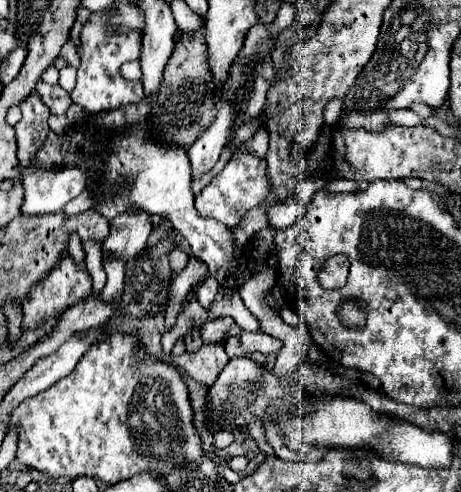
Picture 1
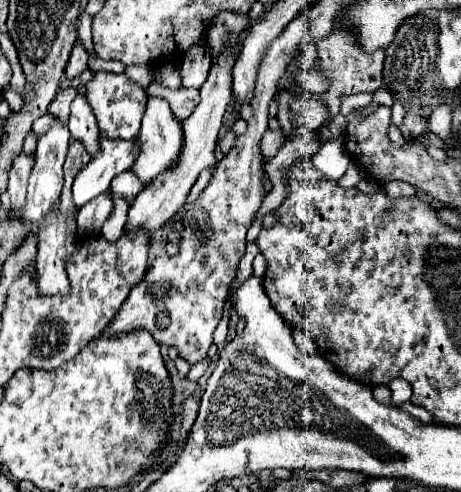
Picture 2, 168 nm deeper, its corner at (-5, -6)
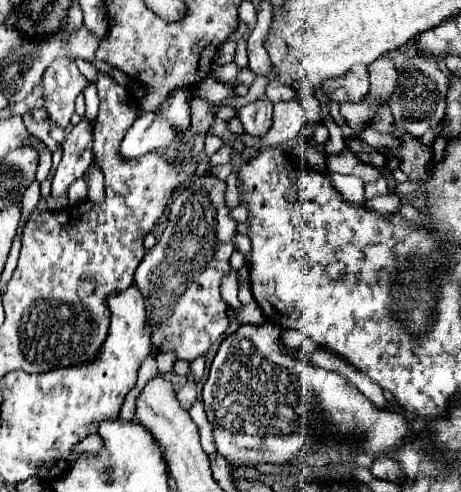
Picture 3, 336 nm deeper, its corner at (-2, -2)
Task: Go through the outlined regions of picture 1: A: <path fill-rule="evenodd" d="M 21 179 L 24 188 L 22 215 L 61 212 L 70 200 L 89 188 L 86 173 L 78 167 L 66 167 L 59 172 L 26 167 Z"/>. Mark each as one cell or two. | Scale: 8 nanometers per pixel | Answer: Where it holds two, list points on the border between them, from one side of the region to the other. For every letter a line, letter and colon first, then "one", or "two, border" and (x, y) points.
A: one

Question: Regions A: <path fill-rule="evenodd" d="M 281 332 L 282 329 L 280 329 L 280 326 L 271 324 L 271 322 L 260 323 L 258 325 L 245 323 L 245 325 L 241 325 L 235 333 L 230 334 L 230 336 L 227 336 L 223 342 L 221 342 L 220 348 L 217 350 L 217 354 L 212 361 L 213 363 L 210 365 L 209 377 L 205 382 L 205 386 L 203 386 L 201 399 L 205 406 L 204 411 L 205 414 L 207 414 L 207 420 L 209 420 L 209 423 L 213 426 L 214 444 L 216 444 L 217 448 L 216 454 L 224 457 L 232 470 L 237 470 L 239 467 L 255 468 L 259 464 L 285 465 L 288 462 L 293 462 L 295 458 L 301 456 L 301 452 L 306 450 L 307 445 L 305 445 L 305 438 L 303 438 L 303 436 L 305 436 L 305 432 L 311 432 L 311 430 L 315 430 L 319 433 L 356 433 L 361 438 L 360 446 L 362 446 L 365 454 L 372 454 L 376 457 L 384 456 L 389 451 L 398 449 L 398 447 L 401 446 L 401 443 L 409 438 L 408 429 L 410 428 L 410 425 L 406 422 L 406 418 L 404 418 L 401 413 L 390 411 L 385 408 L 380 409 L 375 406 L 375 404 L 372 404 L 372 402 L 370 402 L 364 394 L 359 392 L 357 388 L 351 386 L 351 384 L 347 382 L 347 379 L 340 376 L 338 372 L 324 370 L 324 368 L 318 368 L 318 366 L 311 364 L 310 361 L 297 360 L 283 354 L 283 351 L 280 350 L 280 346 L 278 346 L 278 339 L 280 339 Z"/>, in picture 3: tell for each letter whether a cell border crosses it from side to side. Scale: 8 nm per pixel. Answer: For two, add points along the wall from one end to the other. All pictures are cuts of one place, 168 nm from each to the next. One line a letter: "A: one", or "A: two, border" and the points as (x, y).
A: one

